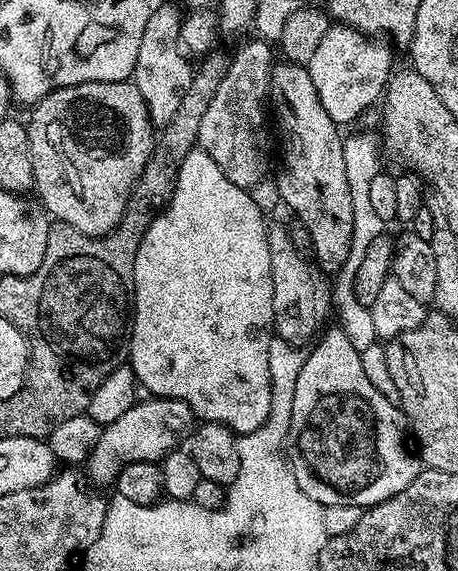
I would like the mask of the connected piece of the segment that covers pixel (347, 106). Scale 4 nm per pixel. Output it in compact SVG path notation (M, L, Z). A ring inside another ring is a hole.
M331 25L320 41L315 53L307 62L308 71L317 89L318 98L339 126L356 119L375 101L381 99L394 70L392 52L376 38L367 38L352 27Z

